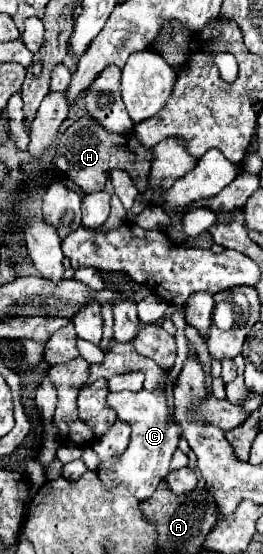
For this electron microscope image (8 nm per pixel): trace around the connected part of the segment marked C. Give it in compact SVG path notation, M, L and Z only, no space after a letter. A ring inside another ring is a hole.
M124 390L124 392L110 394L108 404L110 408L114 408L116 416L132 428L132 438L122 458L102 462L98 466L98 478L102 480L104 488L126 486L140 502L144 502L154 494L156 486L168 474L172 452L176 450L180 440L180 428L176 426L170 406L162 394L154 394L146 390L140 390L140 392Z

